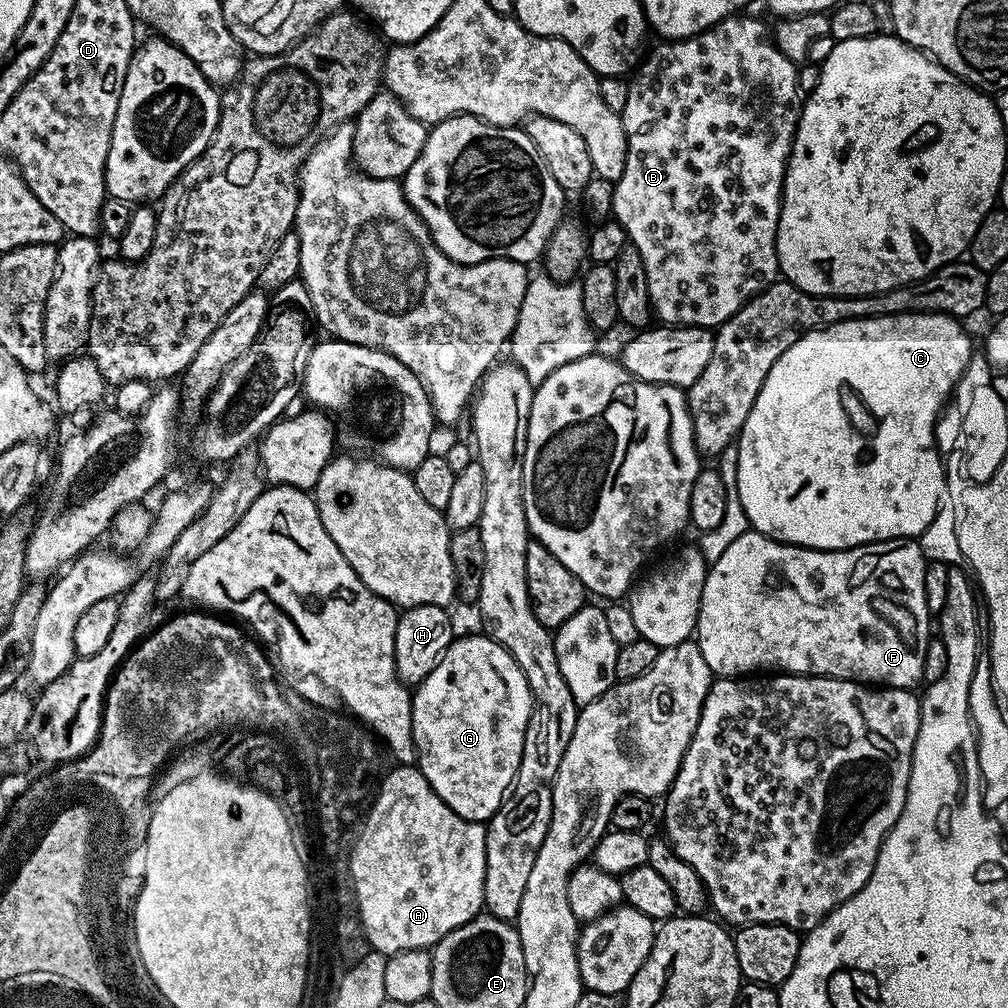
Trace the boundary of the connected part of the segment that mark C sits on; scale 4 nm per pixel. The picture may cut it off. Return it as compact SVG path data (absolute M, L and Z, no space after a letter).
M903 312L897 316L869 316L866 320L841 320L838 324L830 324L823 328L814 328L802 338L798 338L798 342L794 342L794 346L790 346L790 350L786 350L786 354L782 354L782 358L778 358L778 362L774 362L774 366L770 366L770 374L766 374L766 378L762 382L762 390L758 390L758 398L754 402L754 406L750 410L746 422L742 426L738 439L735 441L736 449L738 450L738 474L734 479L736 489L738 490L738 498L742 502L742 510L746 510L746 518L749 525L755 531L761 532L763 536L770 536L774 540L786 544L795 544L802 548L819 548L821 550L857 548L860 544L876 544L879 540L919 538L926 528L930 526L931 520L935 518L938 510L940 480L946 476L944 464L940 458L940 452L936 448L935 426L974 353L972 340L968 337L967 330L960 324L963 323L957 317L938 314L937 312Z

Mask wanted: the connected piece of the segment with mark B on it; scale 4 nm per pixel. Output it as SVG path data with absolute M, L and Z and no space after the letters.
M733 14L726 20L719 20L705 32L685 40L660 42L648 57L643 57L628 85L628 97L622 113L628 153L622 178L615 180L612 186L611 215L624 227L631 247L636 248L642 258L648 283L648 298L655 319L668 326L695 326L715 330L728 321L751 296L763 292L769 284L777 283L780 272L780 263L776 257L780 194L784 190L784 168L788 165L798 113L802 107L802 92L800 96L796 89L797 65L786 58L782 50L773 43L769 25L744 15L748 14Z

